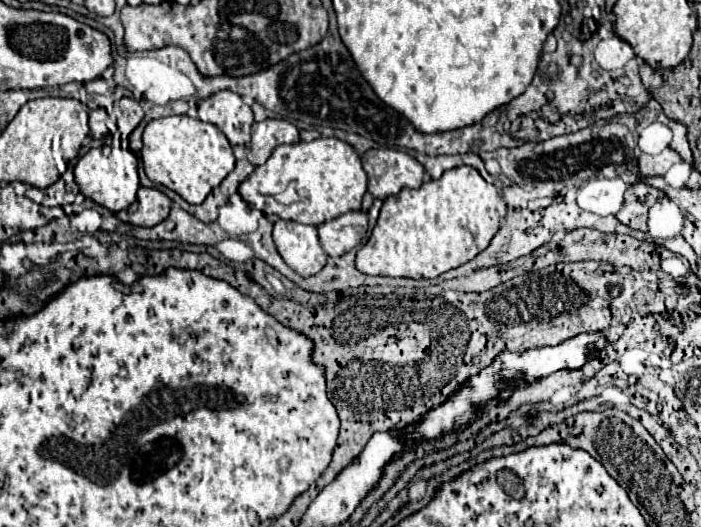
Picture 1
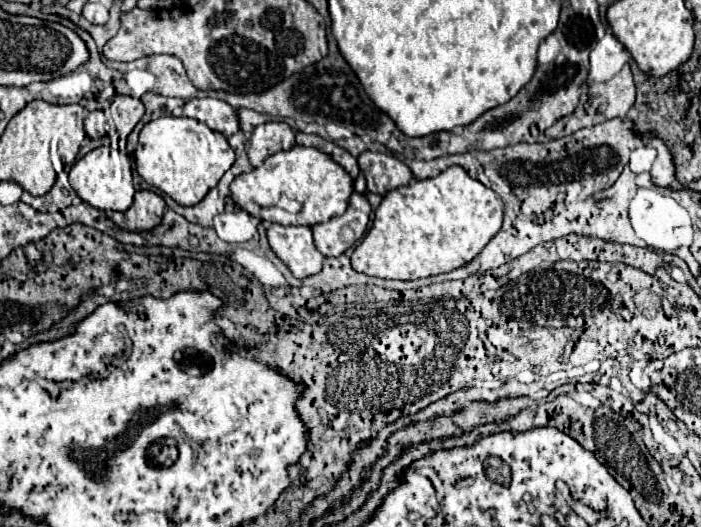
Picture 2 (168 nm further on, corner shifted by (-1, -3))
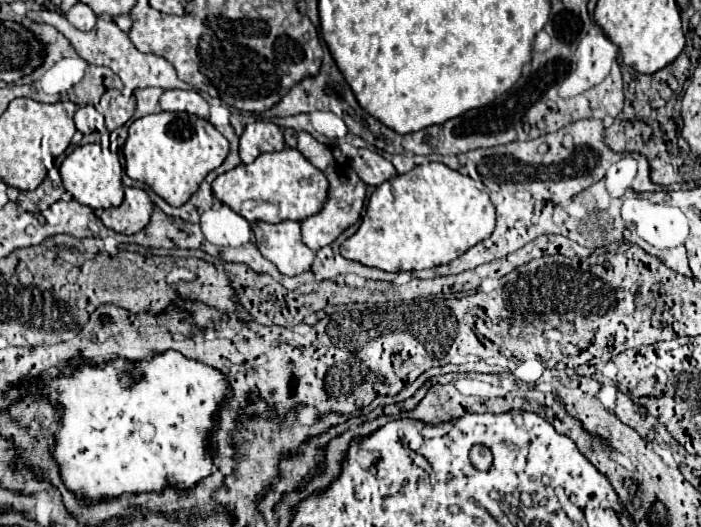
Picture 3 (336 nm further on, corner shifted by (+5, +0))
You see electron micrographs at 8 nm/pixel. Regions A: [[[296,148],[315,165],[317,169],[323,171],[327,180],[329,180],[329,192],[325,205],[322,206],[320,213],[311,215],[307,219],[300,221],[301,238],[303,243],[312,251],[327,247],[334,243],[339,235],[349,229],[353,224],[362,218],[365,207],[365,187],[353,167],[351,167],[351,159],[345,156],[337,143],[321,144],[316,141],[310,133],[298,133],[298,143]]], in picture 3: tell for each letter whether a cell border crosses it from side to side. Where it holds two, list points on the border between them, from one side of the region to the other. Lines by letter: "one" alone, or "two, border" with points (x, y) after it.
A: one

